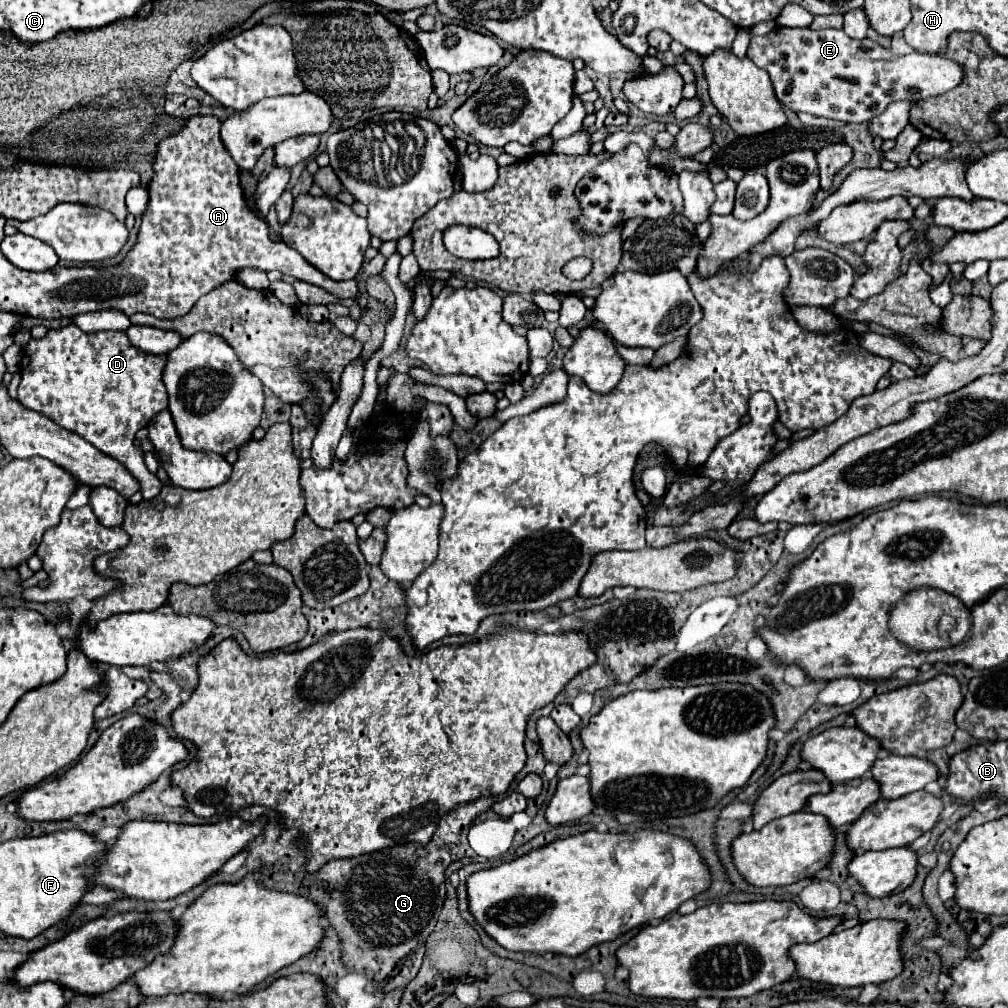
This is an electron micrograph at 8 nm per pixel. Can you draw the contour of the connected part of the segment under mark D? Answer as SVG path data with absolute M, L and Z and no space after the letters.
M74 324L48 330L44 338L30 338L22 352L20 362L20 386L18 386L18 400L46 418L54 420L58 426L68 428L70 432L82 436L100 452L116 458L122 462L138 480L142 480L142 496L144 500L152 500L160 494L162 482L156 474L150 474L140 448L134 446L134 436L140 428L144 428L158 412L168 408L168 394L162 382L162 372L166 368L164 354L146 354L134 344L130 344L126 332L92 332L86 334L78 330Z

